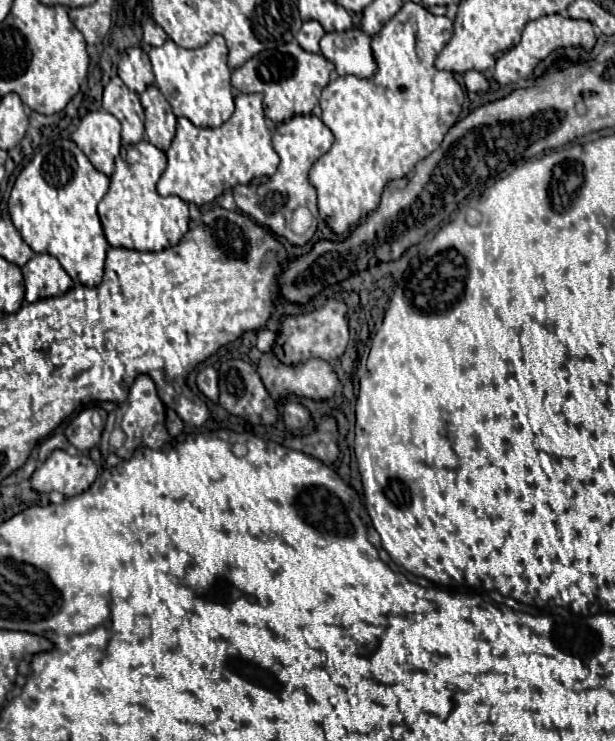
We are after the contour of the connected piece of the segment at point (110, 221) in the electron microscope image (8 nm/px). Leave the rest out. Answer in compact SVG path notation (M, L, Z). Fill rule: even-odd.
M140 141L128 149L121 148L110 189L100 203L100 221L106 239L112 247L136 251L162 251L176 245L188 231L188 203L176 195L162 197L156 191L156 181L166 169L166 155L148 141Z

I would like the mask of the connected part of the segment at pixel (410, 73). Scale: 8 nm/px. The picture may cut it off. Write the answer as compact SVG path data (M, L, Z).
M404 3L402 9L390 19L380 33L372 37L372 51L378 63L378 73L372 79L360 77L338 77L326 85L320 97L322 121L334 135L334 145L324 153L310 169L310 183L318 191L320 219L334 231L346 233L362 217L374 213L380 205L380 195L388 181L406 177L416 163L426 159L444 139L448 129L458 121L464 91L448 71L434 67L436 55L452 37L452 21L448 17L436 17L418 3Z

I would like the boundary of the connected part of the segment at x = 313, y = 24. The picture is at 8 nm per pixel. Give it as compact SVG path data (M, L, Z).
M306 21L304 25L302 25L302 29L298 31L298 35L296 35L296 39L298 39L298 43L306 49L306 51L310 51L310 53L320 53L320 39L324 37L324 27L318 23L318 21Z

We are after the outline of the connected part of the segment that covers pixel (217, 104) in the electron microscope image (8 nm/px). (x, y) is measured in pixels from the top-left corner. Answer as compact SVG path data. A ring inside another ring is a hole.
M214 35L204 47L184 49L168 39L162 47L152 47L148 53L156 87L172 105L176 117L190 119L196 127L220 127L234 113L234 95L232 95L232 69L228 67L228 49L224 37Z

